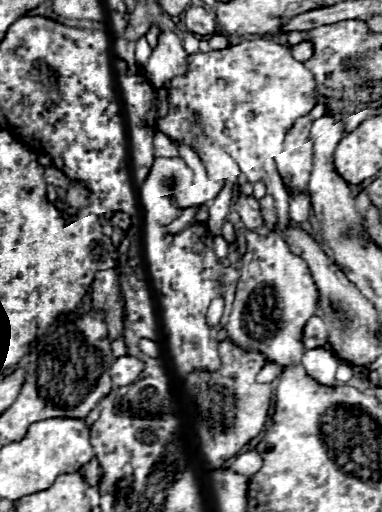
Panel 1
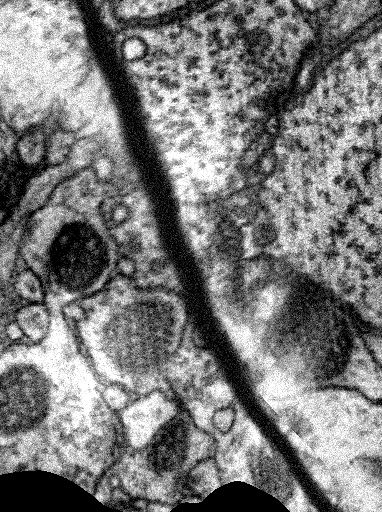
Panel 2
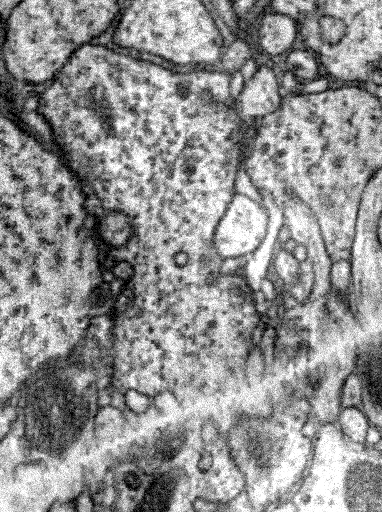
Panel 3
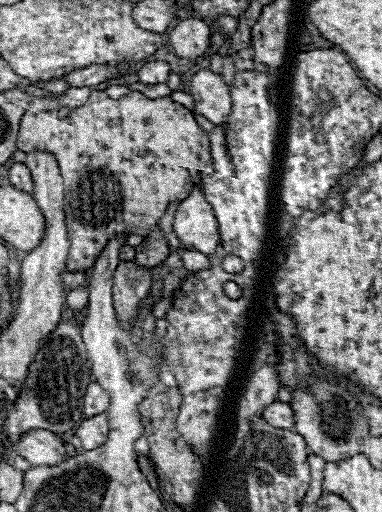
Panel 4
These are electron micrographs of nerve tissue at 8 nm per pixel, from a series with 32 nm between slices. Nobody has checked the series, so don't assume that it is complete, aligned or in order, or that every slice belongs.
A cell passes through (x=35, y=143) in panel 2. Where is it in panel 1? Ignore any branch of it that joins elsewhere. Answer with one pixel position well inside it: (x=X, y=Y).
(x=300, y=204)

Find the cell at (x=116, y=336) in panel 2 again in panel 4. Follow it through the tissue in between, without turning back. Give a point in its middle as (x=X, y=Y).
(x=181, y=474)

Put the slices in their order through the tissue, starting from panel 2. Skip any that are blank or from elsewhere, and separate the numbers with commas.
2, 1, 3, 4

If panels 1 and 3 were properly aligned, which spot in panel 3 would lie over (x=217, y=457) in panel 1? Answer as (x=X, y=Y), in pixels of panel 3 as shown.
(x=260, y=502)

